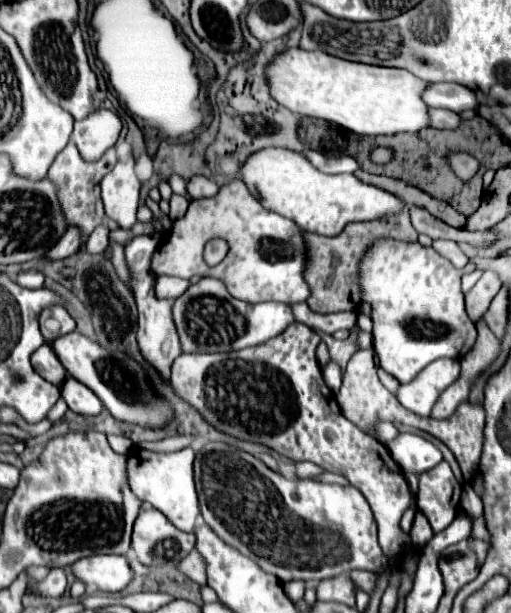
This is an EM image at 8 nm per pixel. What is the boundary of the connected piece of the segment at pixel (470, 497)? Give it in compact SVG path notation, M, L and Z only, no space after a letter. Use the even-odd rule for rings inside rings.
M464 484L460 506L462 506L462 510L464 510L464 512L468 510L468 514L472 514L472 518L474 518L474 520L482 516L482 502L480 502L478 494L472 490L472 486L470 486L470 484Z

